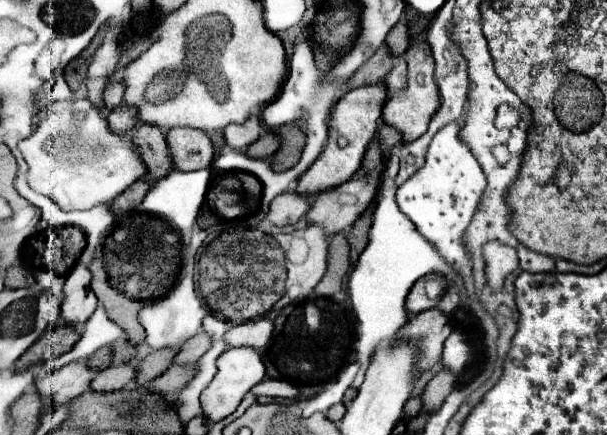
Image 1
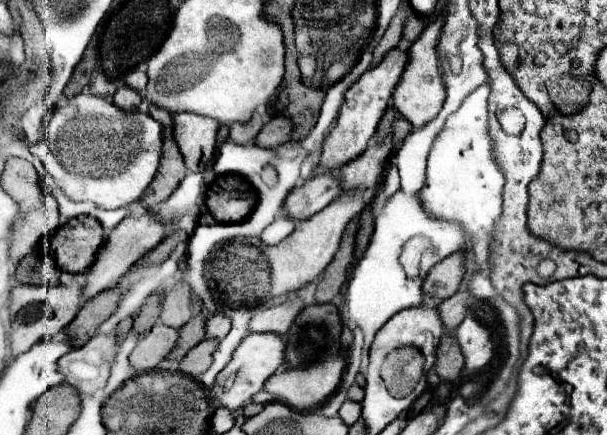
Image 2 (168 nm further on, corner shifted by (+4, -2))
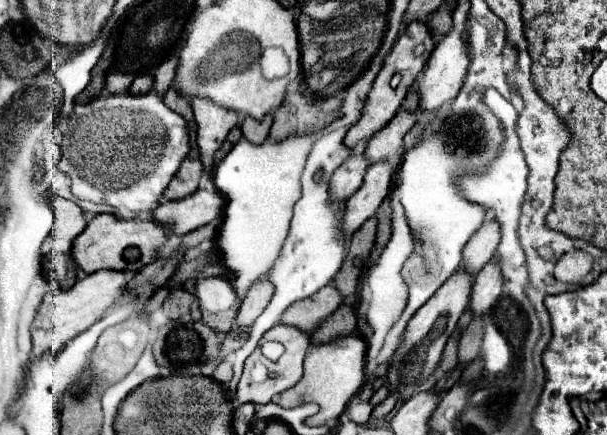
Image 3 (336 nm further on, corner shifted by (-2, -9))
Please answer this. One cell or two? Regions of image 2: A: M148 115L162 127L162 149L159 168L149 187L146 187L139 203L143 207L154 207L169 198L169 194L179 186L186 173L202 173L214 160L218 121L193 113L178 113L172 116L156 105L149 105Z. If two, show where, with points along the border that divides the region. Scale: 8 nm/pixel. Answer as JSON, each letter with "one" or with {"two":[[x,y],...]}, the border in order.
{"A":{"two":[[172,116],[173,140],[188,171]]}}

